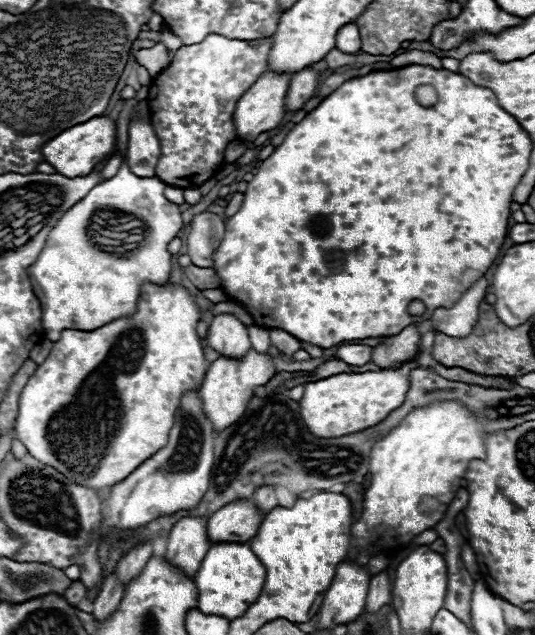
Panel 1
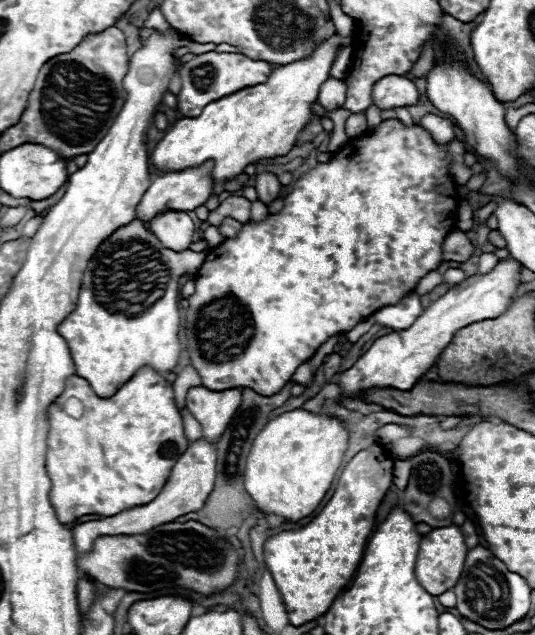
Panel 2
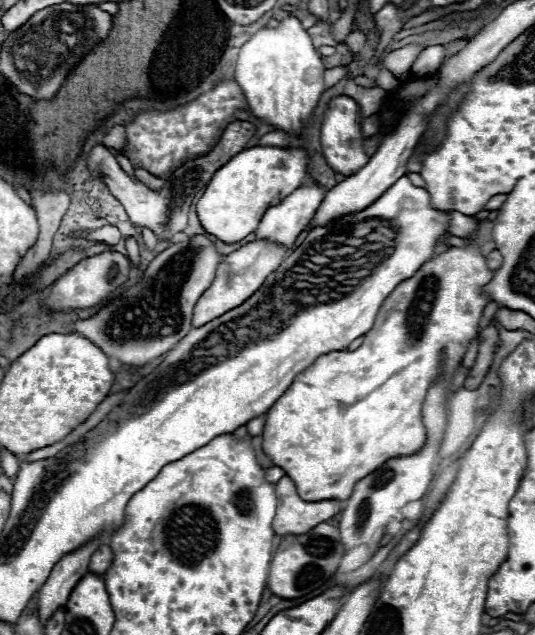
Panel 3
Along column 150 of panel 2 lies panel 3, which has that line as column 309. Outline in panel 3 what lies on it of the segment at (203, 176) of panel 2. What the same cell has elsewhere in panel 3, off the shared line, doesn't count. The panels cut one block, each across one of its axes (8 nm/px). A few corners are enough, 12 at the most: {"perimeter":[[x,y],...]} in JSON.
{"perimeter":[[302,184],[266,210],[256,238],[294,248],[326,190]]}

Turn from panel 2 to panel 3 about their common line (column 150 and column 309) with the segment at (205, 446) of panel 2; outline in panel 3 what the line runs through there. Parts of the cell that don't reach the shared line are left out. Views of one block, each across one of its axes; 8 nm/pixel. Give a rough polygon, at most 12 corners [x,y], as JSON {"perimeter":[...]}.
{"perimeter":[[294,482],[276,484],[278,536],[300,534],[330,520],[342,500],[306,502]]}

